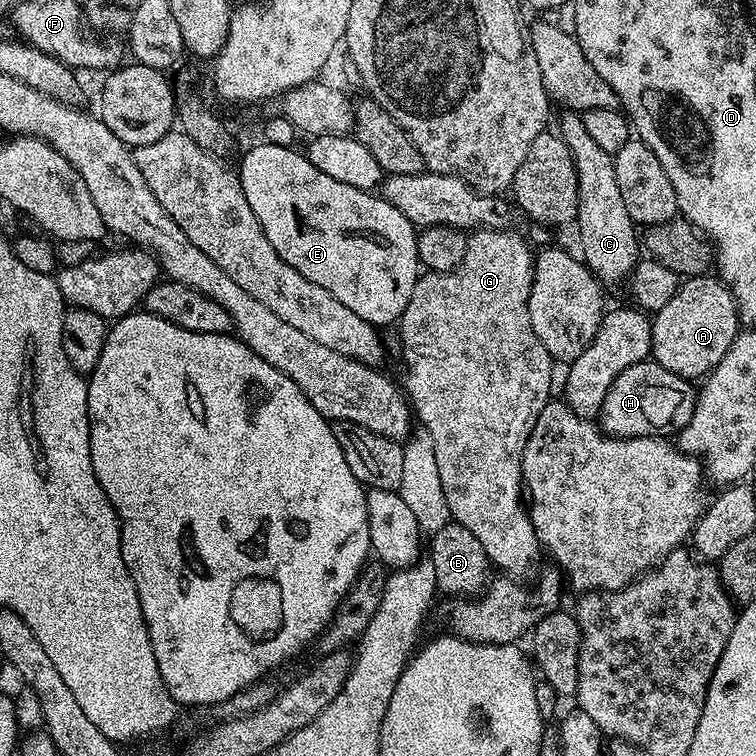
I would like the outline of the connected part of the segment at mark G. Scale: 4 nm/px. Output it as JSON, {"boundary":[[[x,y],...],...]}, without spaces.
{"boundary":[[[481,228],[473,231],[468,236],[468,245],[466,252],[462,254],[460,265],[449,272],[430,272],[425,271],[420,279],[416,281],[414,286],[414,294],[410,294],[410,302],[406,306],[406,310],[401,314],[398,321],[398,329],[400,328],[400,344],[404,347],[404,364],[408,367],[408,388],[406,384],[406,395],[410,401],[410,407],[414,413],[415,419],[424,423],[423,431],[432,439],[434,446],[434,462],[438,462],[438,478],[442,478],[442,494],[446,494],[446,506],[448,507],[448,515],[455,523],[466,526],[466,530],[470,530],[470,534],[474,534],[474,538],[478,538],[478,542],[482,542],[482,550],[486,550],[489,561],[493,565],[496,564],[501,568],[501,573],[507,574],[512,578],[524,578],[524,575],[531,570],[536,564],[536,555],[541,555],[542,549],[540,539],[536,537],[536,531],[532,525],[532,520],[528,517],[525,501],[522,499],[522,485],[524,483],[524,475],[522,474],[522,458],[526,450],[526,442],[530,438],[530,434],[534,430],[534,422],[538,422],[538,414],[542,414],[542,410],[547,406],[552,396],[550,386],[550,374],[553,366],[552,355],[546,350],[546,346],[542,346],[542,342],[538,342],[538,334],[534,334],[534,326],[530,326],[530,310],[528,309],[528,298],[530,296],[530,286],[532,285],[532,265],[534,263],[533,249],[528,249],[528,244],[516,232],[508,232],[504,228]]]}

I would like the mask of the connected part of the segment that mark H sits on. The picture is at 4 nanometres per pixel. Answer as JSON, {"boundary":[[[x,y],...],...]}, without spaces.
{"boundary":[[[649,358],[634,362],[634,366],[626,366],[626,370],[622,370],[614,378],[614,384],[606,390],[598,423],[607,436],[678,434],[683,430],[690,414],[694,414],[696,393],[693,381],[678,374],[670,374],[666,366],[658,366],[655,360]]]}

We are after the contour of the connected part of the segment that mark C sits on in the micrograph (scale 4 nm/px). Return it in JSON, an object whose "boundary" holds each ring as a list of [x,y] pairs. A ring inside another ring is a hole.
{"boundary":[[[571,110],[561,111],[558,135],[573,156],[577,172],[577,214],[574,228],[580,231],[582,259],[597,280],[620,280],[631,277],[632,269],[642,252],[638,226],[626,210],[622,190],[618,190],[618,174],[613,153],[600,149],[586,131],[583,115]],[[637,232],[637,236],[636,236]]]}

